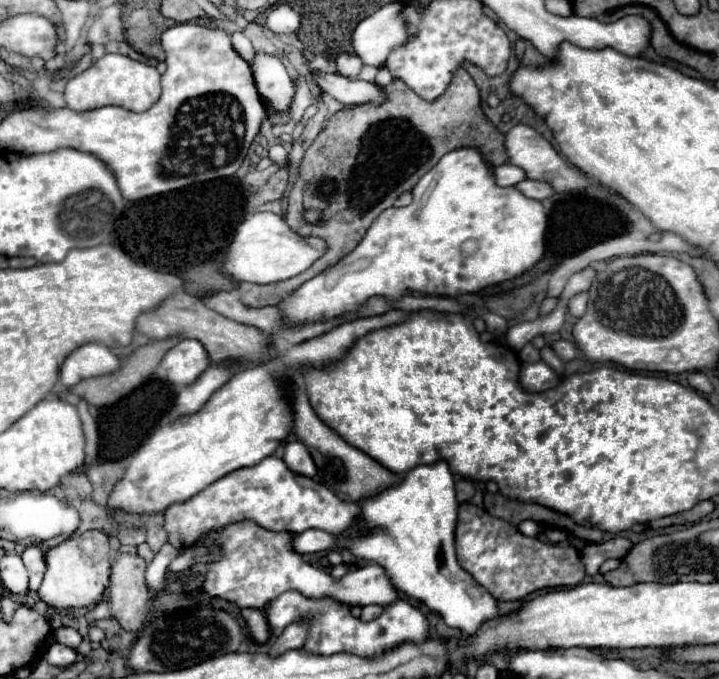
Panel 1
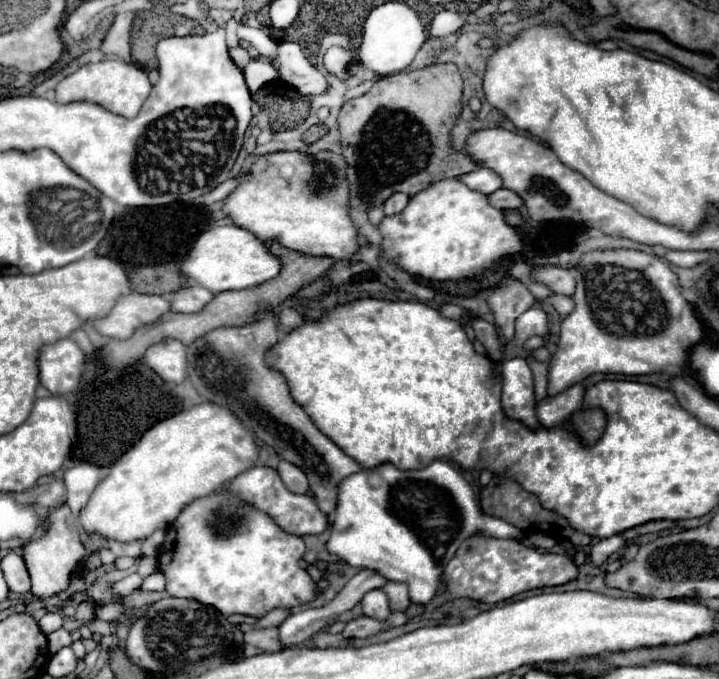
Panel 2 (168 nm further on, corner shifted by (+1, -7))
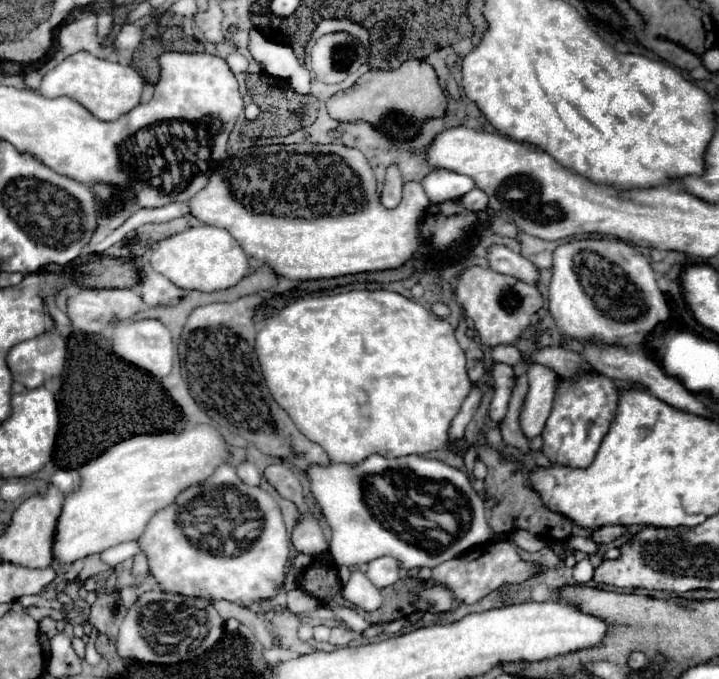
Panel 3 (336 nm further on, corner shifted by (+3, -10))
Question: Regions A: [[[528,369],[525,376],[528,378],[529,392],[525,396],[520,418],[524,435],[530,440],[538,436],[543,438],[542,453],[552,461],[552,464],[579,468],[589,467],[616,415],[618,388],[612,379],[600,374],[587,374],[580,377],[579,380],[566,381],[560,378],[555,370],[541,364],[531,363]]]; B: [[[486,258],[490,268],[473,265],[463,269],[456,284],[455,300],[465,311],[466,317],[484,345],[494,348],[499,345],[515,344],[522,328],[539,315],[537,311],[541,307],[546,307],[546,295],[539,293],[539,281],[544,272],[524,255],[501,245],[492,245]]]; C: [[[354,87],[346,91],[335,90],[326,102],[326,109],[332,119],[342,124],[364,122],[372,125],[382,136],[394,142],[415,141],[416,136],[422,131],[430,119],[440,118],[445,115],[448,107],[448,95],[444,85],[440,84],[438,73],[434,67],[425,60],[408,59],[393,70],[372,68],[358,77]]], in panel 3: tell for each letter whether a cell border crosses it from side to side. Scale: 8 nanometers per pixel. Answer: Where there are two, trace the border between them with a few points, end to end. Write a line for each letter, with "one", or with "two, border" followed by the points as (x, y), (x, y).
A: two, border (560, 378), (550, 412), (543, 429), (539, 433), (540, 435)
B: two, border (490, 268), (498, 272), (511, 274), (521, 281), (538, 286)
C: one

